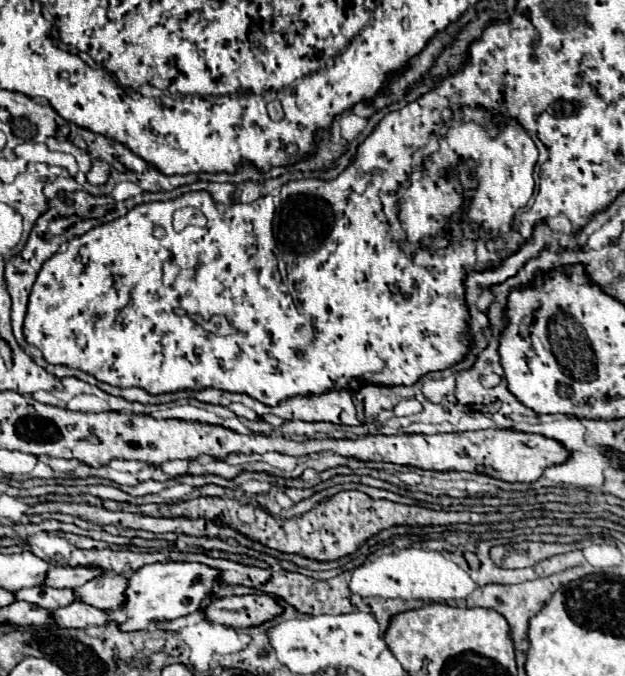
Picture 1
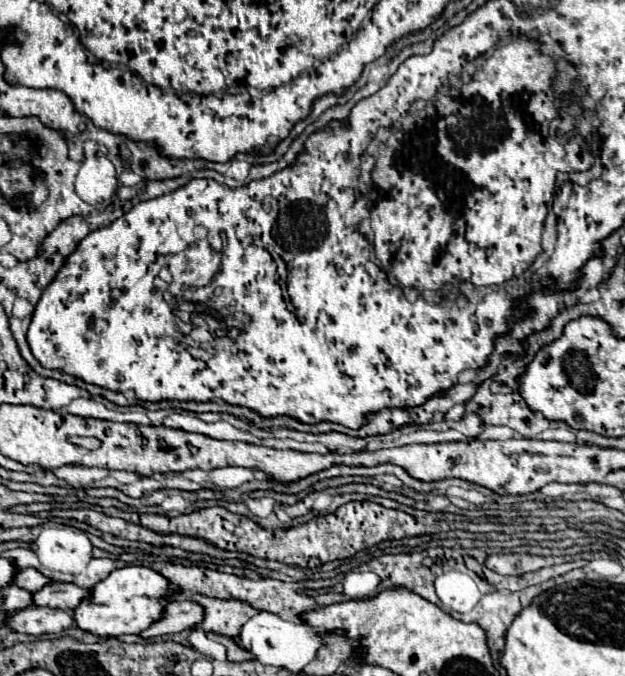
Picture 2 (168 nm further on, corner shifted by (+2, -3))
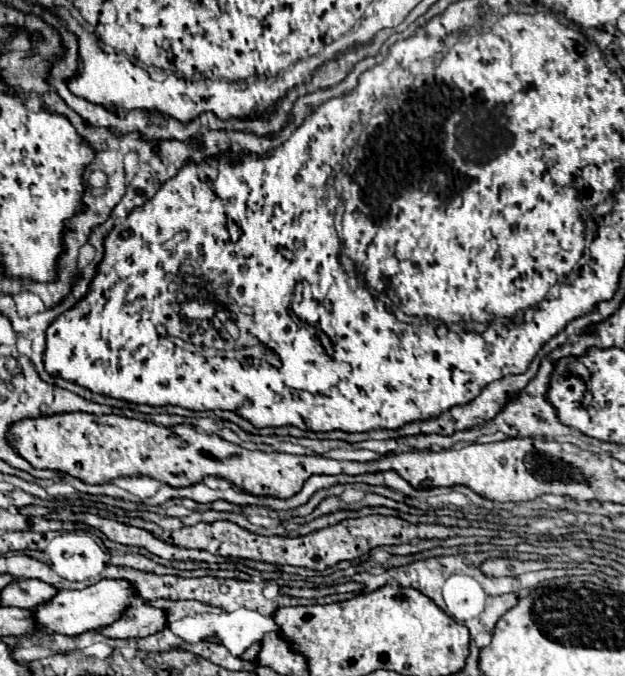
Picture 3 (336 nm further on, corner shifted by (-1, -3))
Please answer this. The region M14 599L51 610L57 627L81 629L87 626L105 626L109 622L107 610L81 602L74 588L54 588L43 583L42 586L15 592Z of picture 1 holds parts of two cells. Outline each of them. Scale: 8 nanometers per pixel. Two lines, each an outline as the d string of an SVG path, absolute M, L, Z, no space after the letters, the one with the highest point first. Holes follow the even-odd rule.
M43 583L42 586L25 588L15 592L14 599L37 604L40 608L54 611L54 609L65 608L65 605L73 604L78 597L74 588L54 588Z
M74 601L65 608L52 611L54 623L57 627L87 628L87 626L105 626L109 622L107 610L90 607L90 604Z

